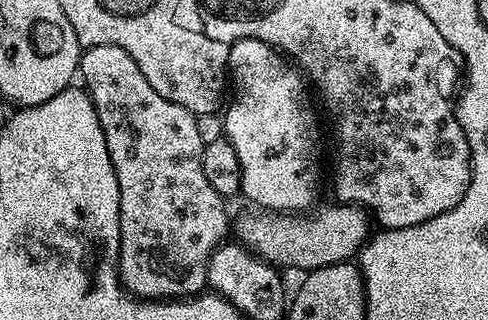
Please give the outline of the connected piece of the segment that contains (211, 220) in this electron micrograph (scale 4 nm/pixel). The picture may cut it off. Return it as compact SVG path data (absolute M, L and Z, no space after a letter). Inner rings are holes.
M92 46L85 49L80 56L80 80L84 85L84 91L90 95L90 101L94 104L94 109L98 115L100 126L104 130L104 138L108 146L108 154L112 166L116 170L116 182L120 186L120 246L118 247L118 276L122 280L122 287L132 296L144 300L161 300L163 298L189 298L197 296L207 287L206 275L208 274L208 262L210 255L218 249L228 236L228 220L226 224L226 204L227 201L212 186L208 186L208 178L204 178L202 169L202 143L200 142L199 131L197 130L197 117L184 106L176 102L168 102L168 98L156 94L140 74L140 66L132 62L128 50L120 50L120 46Z

